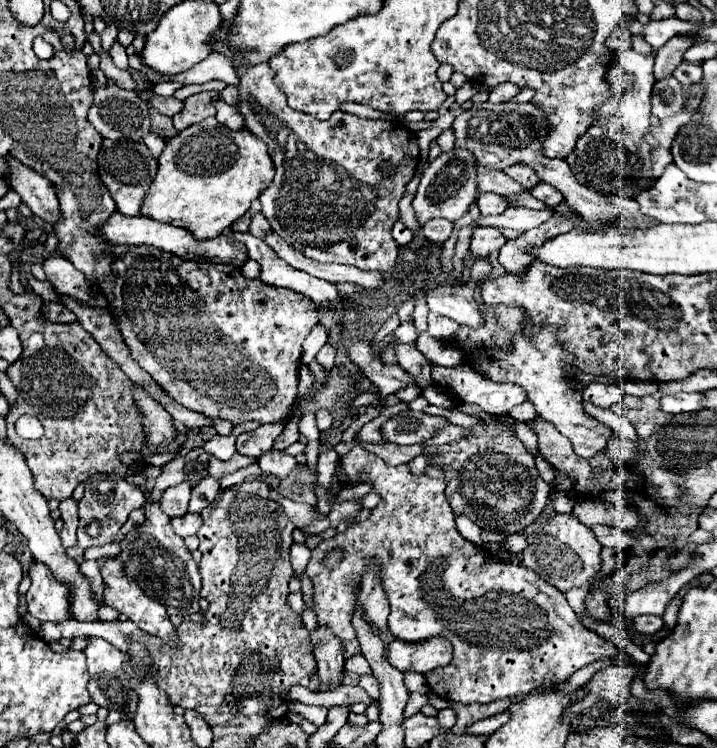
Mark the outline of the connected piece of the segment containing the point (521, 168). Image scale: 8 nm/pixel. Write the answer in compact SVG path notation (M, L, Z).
M517 164L513 168L507 168L505 174L511 176L513 180L517 180L525 190L531 190L533 186L537 186L541 182L539 176L531 168L525 168L525 164Z

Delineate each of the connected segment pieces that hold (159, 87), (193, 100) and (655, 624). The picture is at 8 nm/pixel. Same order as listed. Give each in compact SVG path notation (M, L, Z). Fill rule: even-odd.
M169 80L169 82L159 82L159 84L155 84L153 92L159 94L159 96L173 96L173 92L179 90L181 86L183 86L181 82L173 82L173 80Z
M201 92L201 94L189 96L185 100L185 108L173 116L175 128L181 132L181 130L189 128L191 124L197 124L209 116L215 116L213 100L219 100L219 98L221 98L219 92Z
M637 616L635 618L635 630L641 634L653 634L665 626L661 616Z

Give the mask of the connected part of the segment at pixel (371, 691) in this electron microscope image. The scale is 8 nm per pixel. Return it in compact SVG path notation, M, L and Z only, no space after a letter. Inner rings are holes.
M361 676L361 684L359 684L373 700L377 700L379 698L379 682L373 678L373 676Z

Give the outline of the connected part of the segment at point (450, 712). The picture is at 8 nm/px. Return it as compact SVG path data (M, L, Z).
M445 708L437 714L437 722L439 722L441 730L451 730L455 726L455 720L457 720L457 716L455 716L453 708Z

